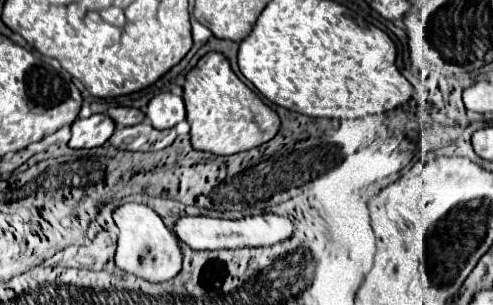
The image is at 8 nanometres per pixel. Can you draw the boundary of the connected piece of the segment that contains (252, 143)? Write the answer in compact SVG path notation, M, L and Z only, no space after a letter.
M206 53L184 81L186 121L190 123L190 143L198 151L214 155L234 155L270 141L280 127L278 115L248 89L230 69L222 53Z

